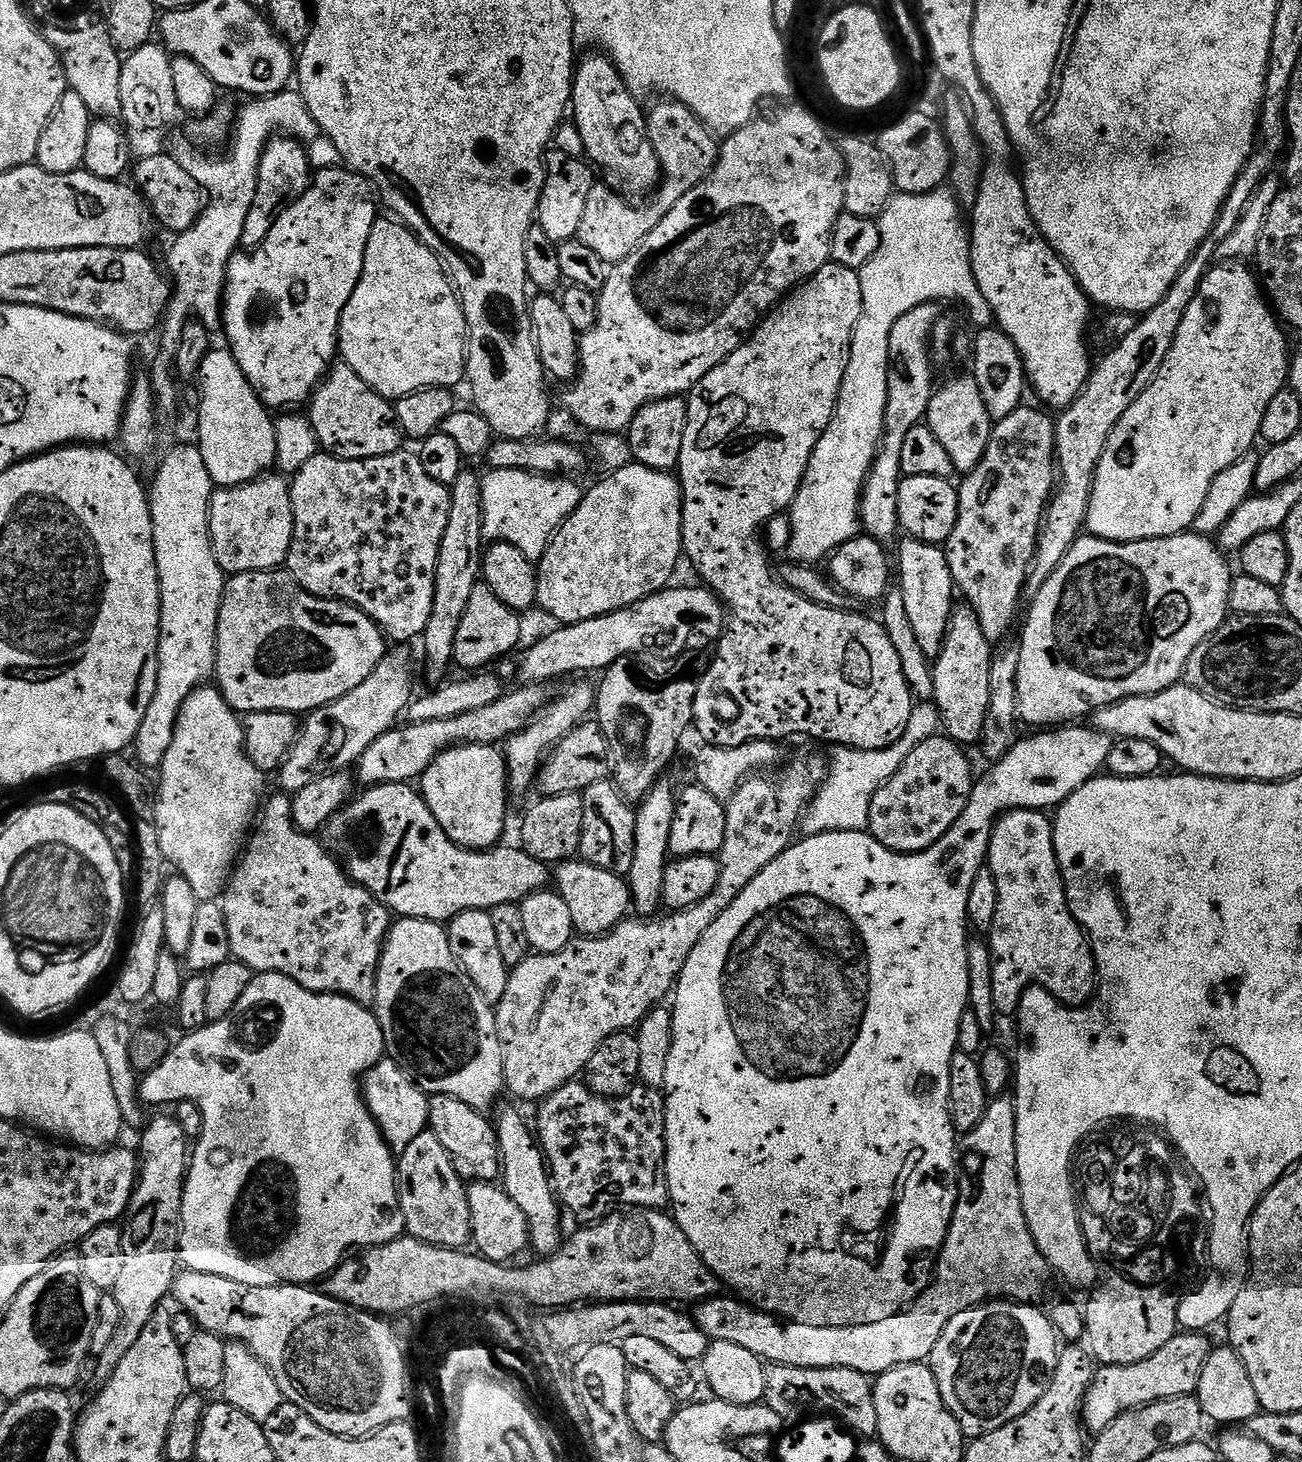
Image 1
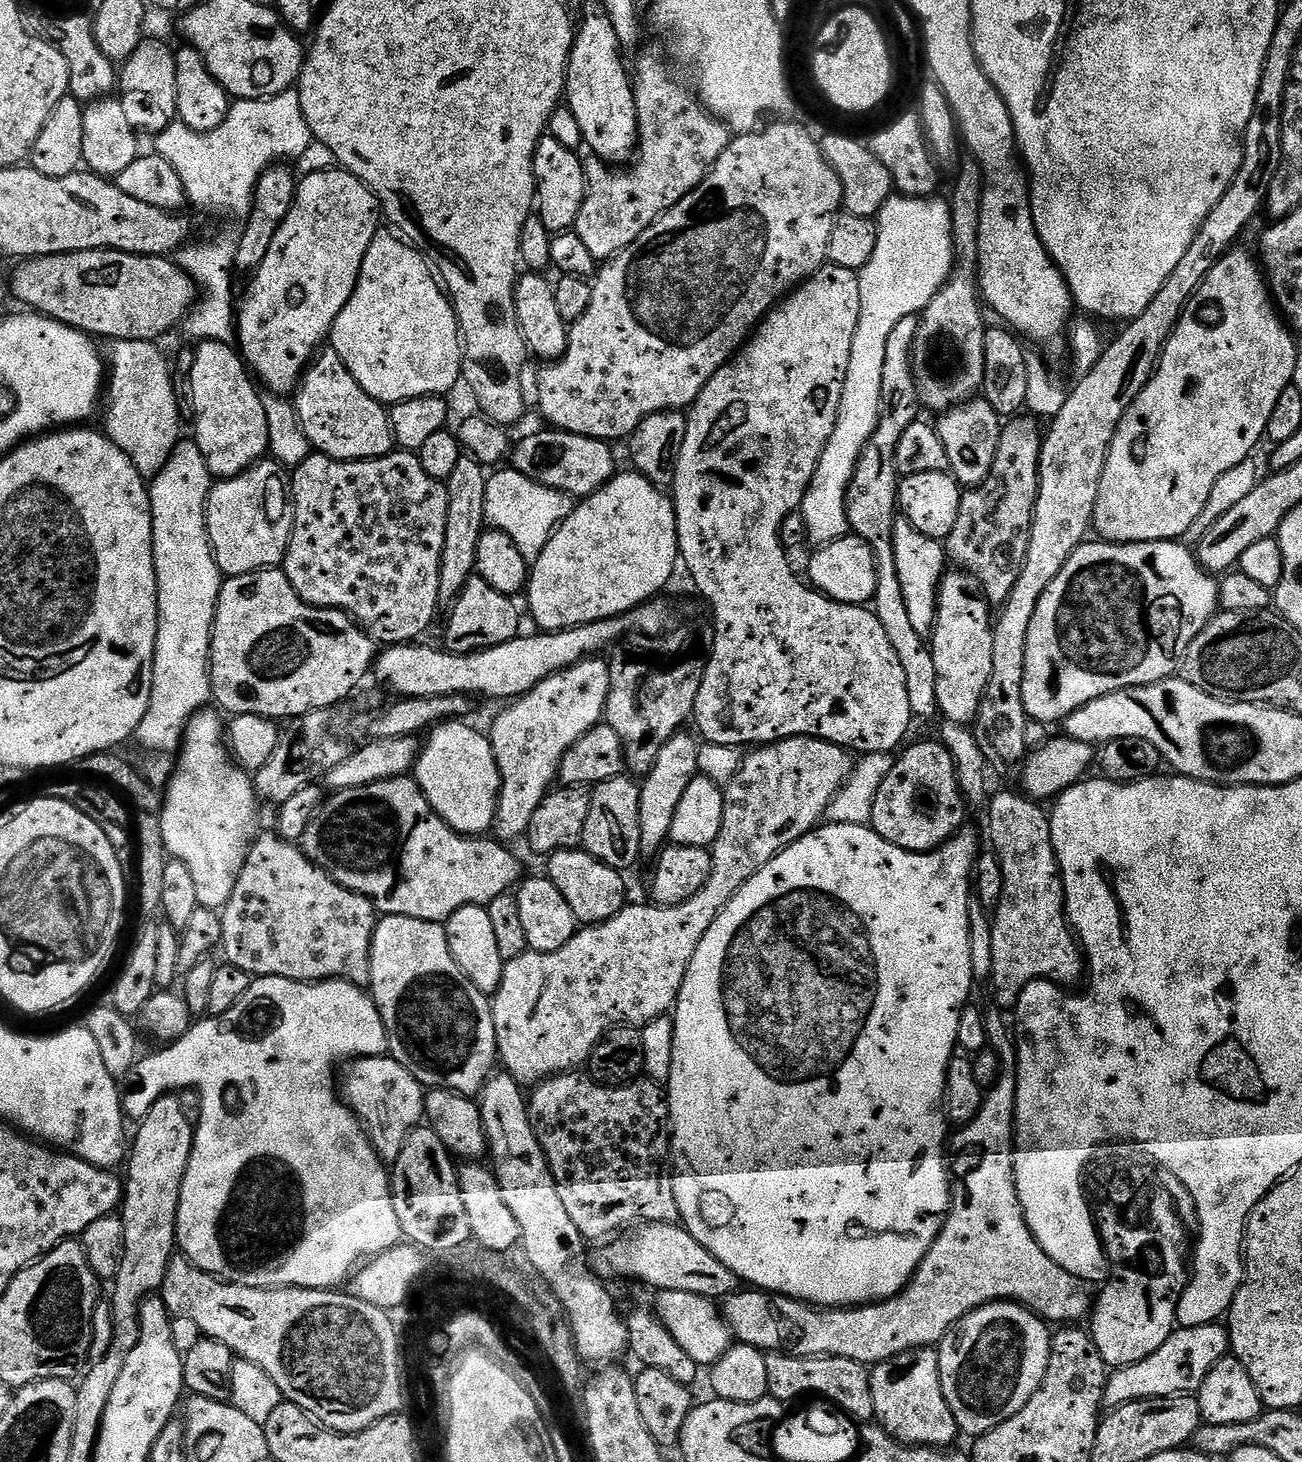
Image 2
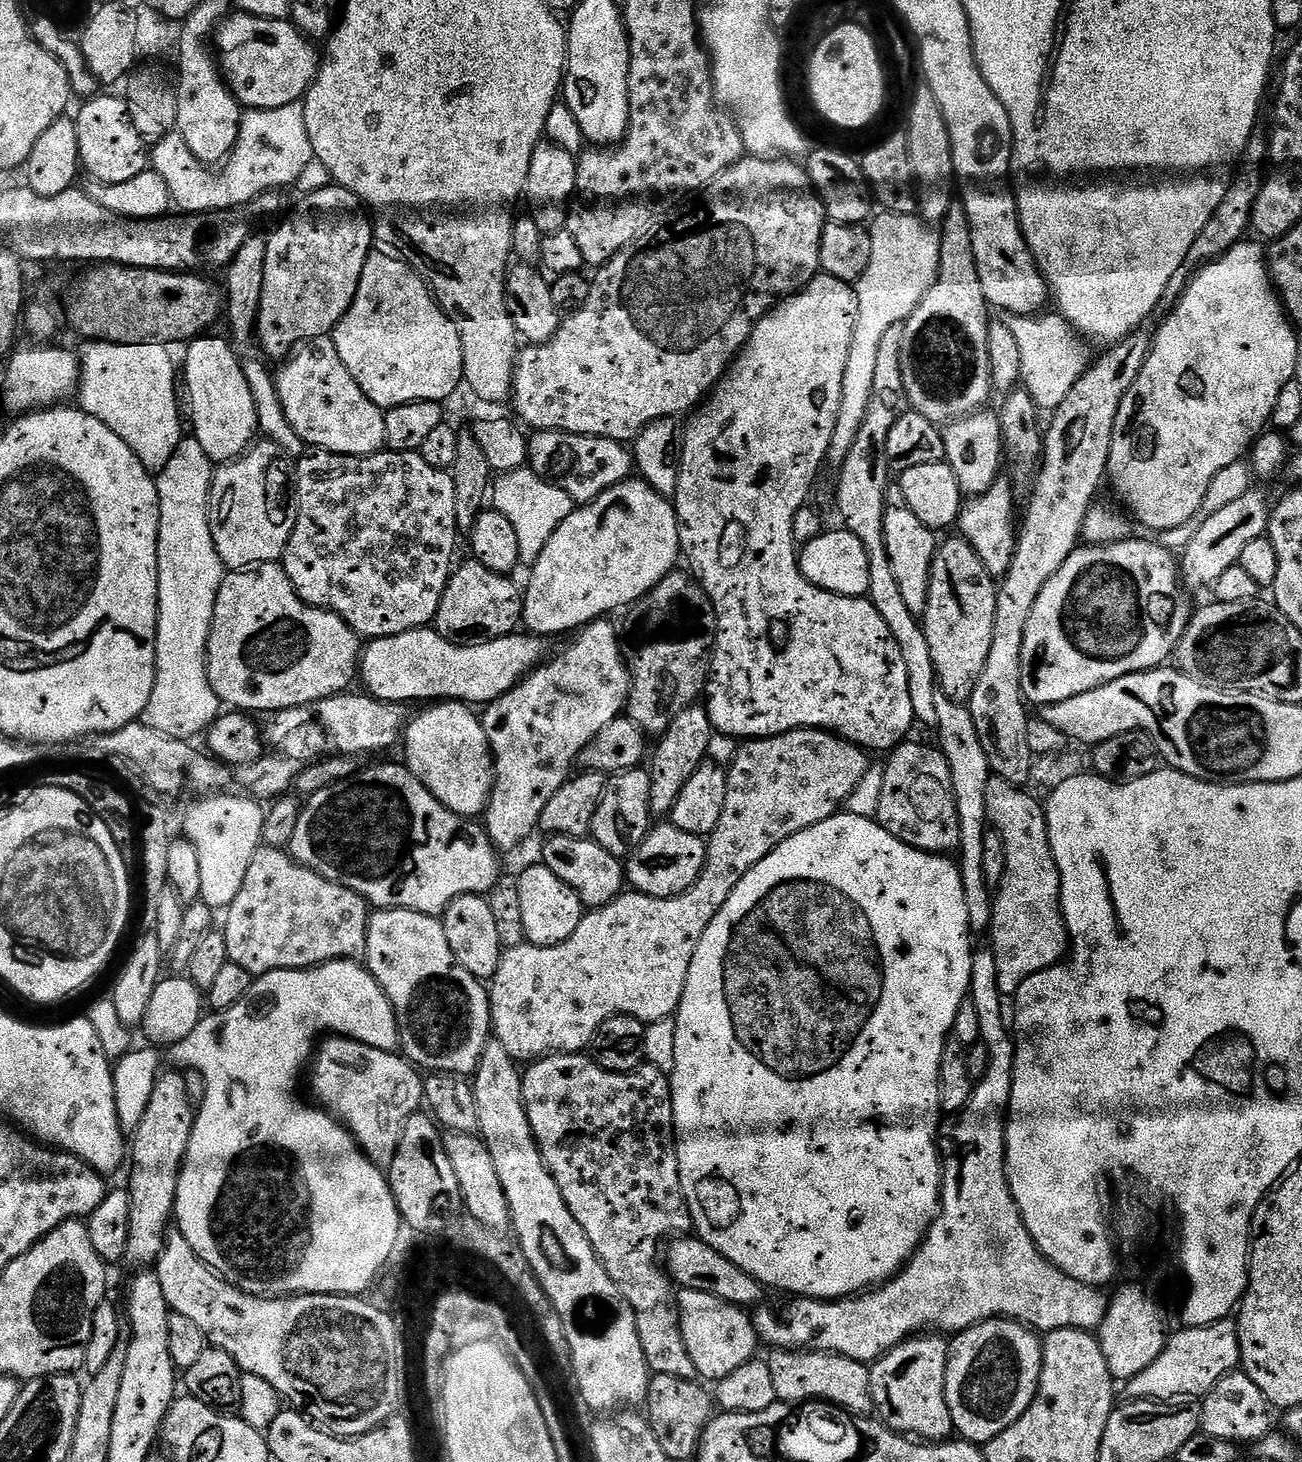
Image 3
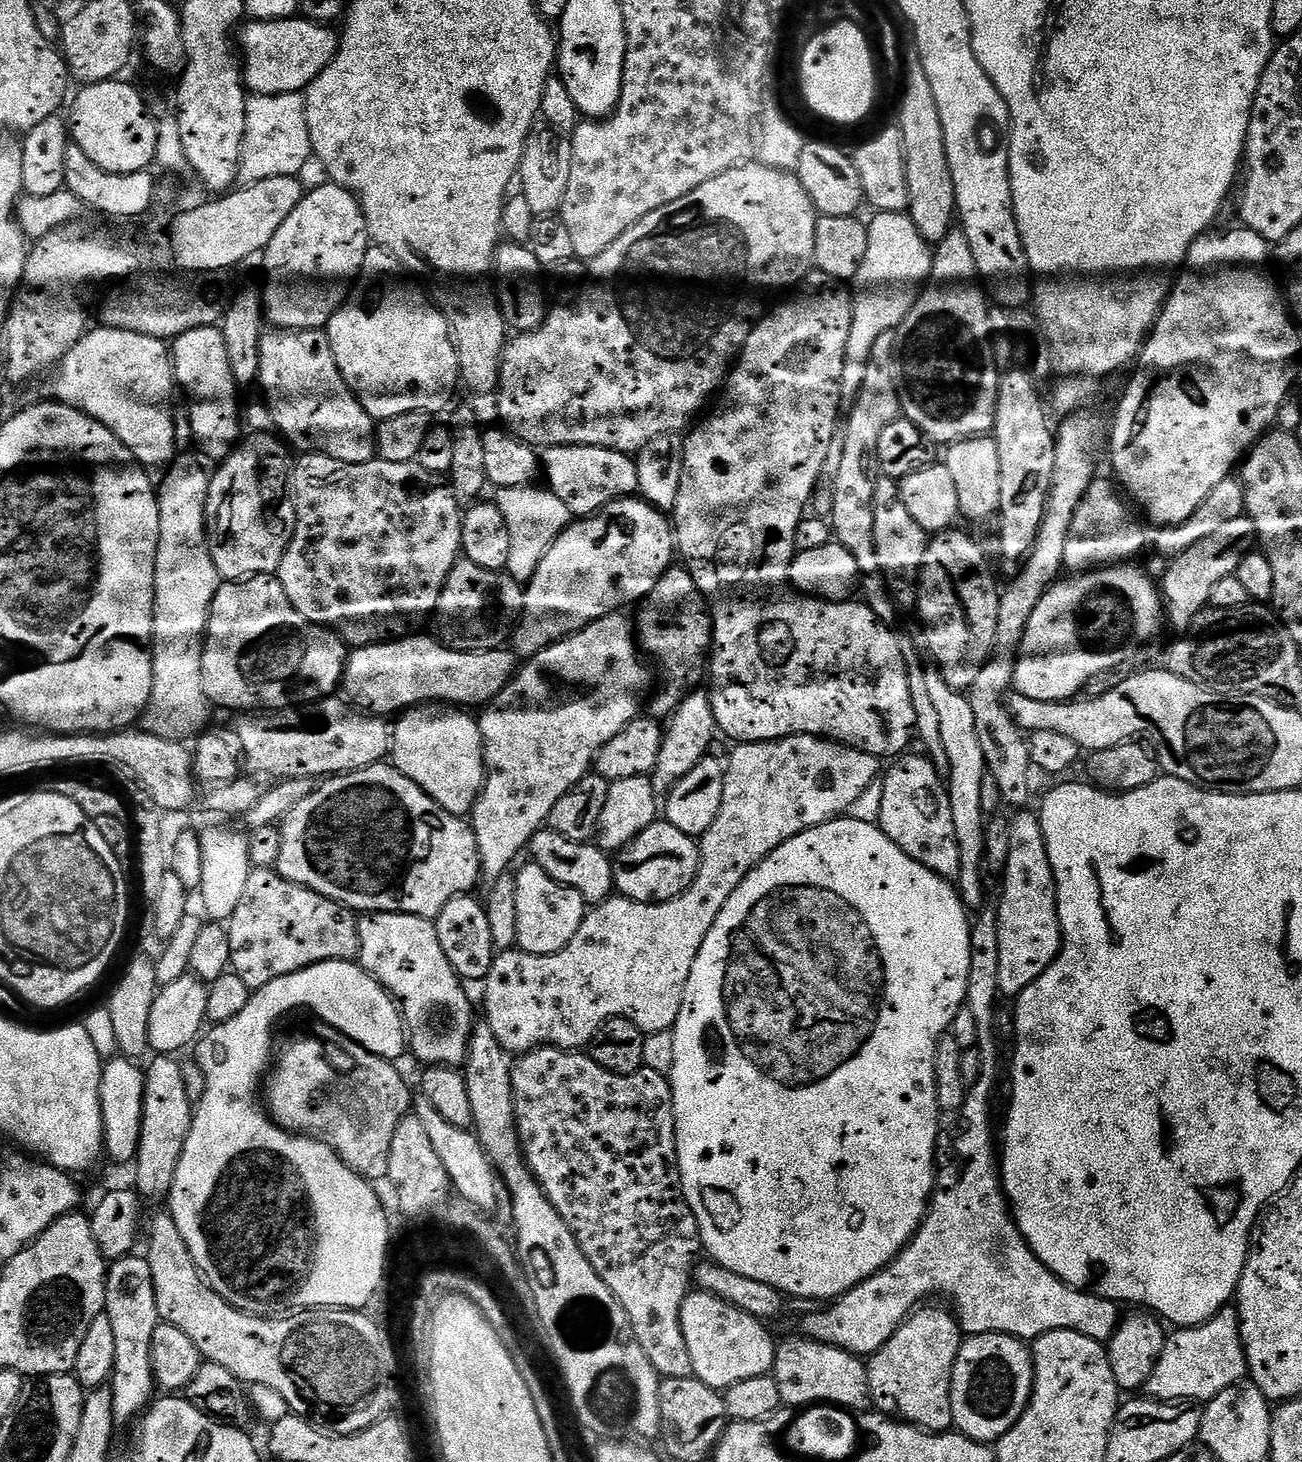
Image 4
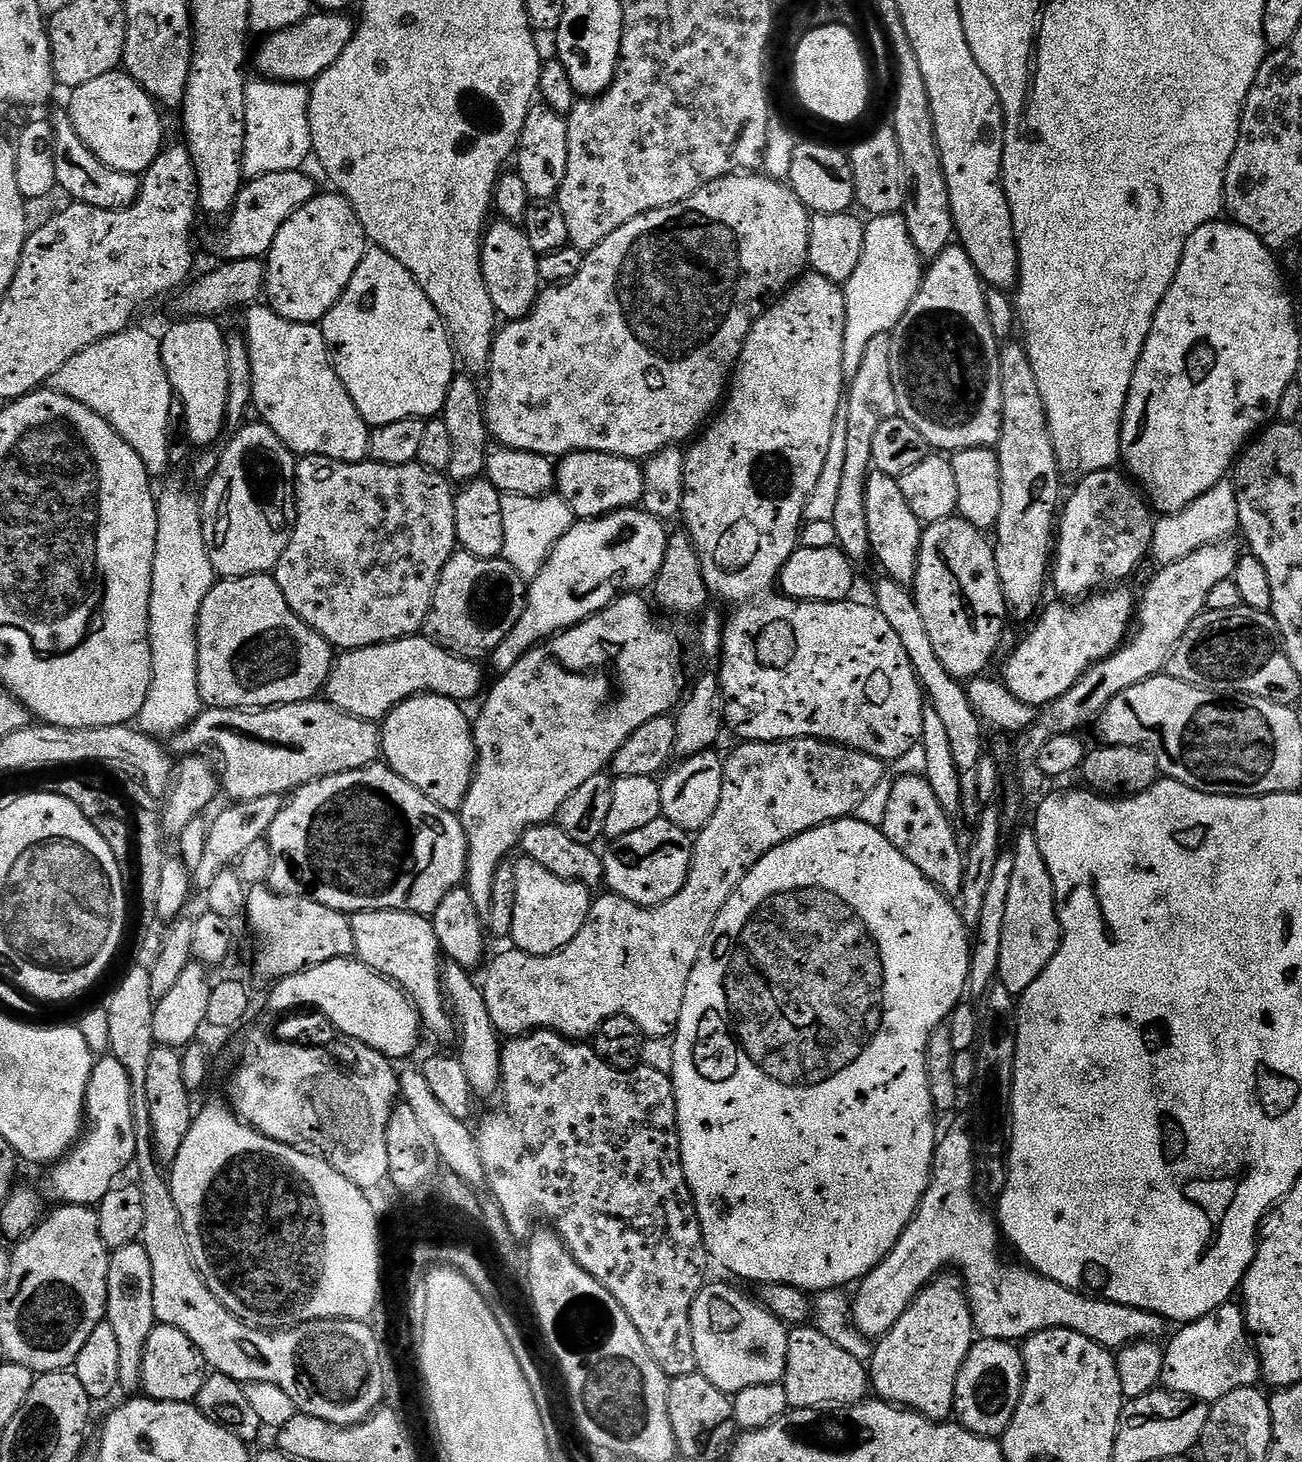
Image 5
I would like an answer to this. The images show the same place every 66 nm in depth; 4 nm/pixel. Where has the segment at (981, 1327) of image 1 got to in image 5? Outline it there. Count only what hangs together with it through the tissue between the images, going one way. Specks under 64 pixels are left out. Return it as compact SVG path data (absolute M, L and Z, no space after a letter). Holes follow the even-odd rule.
M977 1339L962 1362L962 1370L956 1379L955 1419L978 1436L999 1437L1012 1420L1023 1389L1024 1357L1021 1349L1007 1340Z

